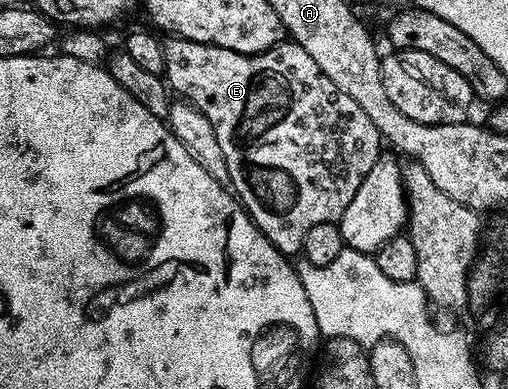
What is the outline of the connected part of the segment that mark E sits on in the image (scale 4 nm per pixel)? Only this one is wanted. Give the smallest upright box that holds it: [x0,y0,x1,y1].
[164,38,382,254]

